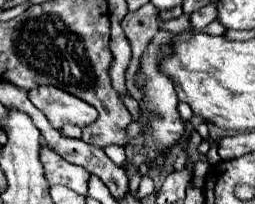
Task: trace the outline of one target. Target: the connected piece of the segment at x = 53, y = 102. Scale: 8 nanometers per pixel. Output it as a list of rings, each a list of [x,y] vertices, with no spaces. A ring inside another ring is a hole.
[[[34,87],[28,91],[28,99],[46,115],[54,129],[62,129],[68,123],[86,127],[92,125],[98,117],[98,111],[92,105],[58,87]]]

